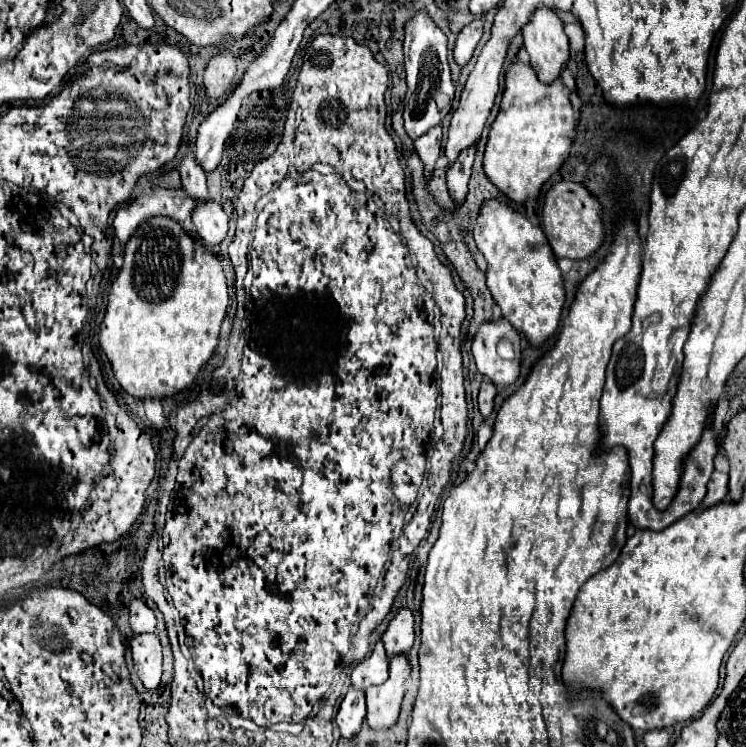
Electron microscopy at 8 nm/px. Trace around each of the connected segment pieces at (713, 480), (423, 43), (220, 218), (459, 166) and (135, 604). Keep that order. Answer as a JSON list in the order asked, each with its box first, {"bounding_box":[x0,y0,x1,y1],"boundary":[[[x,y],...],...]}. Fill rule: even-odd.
[{"bounding_box":[702,471,728,509],"boundary":[[[714,471],[712,477],[710,477],[710,481],[708,481],[708,493],[706,493],[706,497],[704,497],[702,509],[712,507],[712,505],[718,505],[718,503],[722,503],[726,497],[728,497],[728,475]]]},{"bounding_box":[404,13,454,139],"boundary":[[[416,13],[406,25],[404,41],[404,63],[406,63],[406,83],[408,91],[404,95],[404,129],[410,139],[422,137],[428,129],[436,127],[450,111],[454,101],[454,85],[450,79],[450,69],[446,61],[446,35],[434,25],[428,13]]]},{"bounding_box":[192,199,228,247],"boundary":[[[212,199],[194,203],[192,223],[206,247],[220,245],[228,231],[228,215],[224,213],[222,205]]]},{"bounding_box":[446,147,476,205],"boundary":[[[470,147],[468,151],[464,151],[464,155],[460,155],[460,159],[456,163],[452,163],[452,167],[446,169],[448,191],[450,191],[456,205],[462,205],[466,199],[468,181],[470,181],[472,163],[474,163],[474,153],[476,153],[476,147]]]},{"bounding_box":[130,599,156,633],"boundary":[[[142,599],[130,601],[130,627],[134,633],[156,631],[156,615]]]}]

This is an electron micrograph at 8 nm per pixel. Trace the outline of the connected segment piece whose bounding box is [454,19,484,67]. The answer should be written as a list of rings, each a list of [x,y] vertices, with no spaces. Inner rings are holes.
[[[476,19],[476,21],[472,21],[470,25],[466,25],[466,27],[458,33],[456,45],[454,45],[454,61],[456,61],[460,67],[464,67],[464,65],[470,61],[476,45],[478,45],[478,41],[480,41],[480,37],[482,37],[482,25],[484,25],[484,21],[482,21],[482,19]]]

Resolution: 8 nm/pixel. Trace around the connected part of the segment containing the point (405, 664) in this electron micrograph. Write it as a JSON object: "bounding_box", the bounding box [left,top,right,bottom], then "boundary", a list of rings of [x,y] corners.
{"bounding_box":[366,655,410,729],"boundary":[[[396,655],[390,661],[390,677],[386,683],[366,689],[366,723],[372,729],[392,727],[400,713],[400,703],[404,697],[404,681],[410,677],[408,655]]]}

